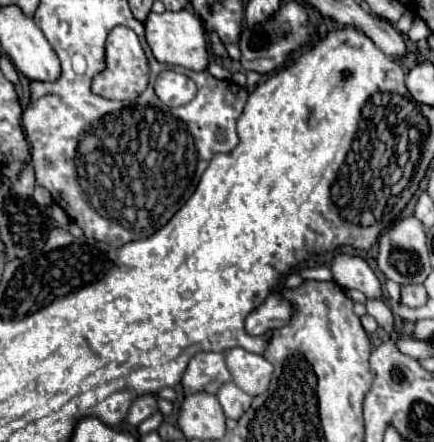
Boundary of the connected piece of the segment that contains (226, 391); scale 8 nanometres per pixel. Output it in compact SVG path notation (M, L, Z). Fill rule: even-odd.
M227 382L221 386L221 390L217 392L217 398L223 406L223 412L227 418L231 420L239 420L241 414L249 408L249 404L253 402L253 398L249 394L245 394L241 388L237 388L233 382Z

